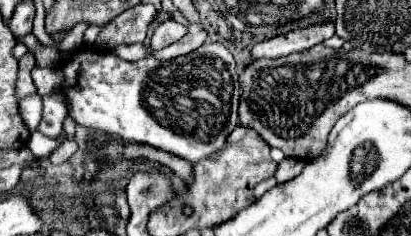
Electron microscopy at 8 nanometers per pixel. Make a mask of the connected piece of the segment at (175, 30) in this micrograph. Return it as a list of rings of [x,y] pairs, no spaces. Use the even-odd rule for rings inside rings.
[[[175,20],[163,22],[163,24],[159,24],[155,28],[155,34],[151,38],[151,50],[161,50],[161,48],[181,40],[185,34],[187,34],[187,26],[185,24],[179,24]]]

